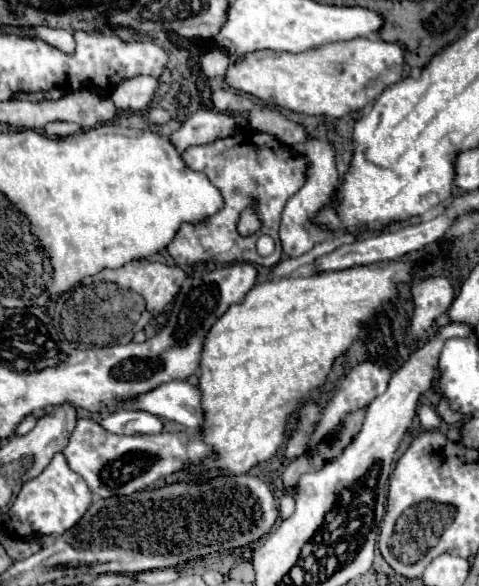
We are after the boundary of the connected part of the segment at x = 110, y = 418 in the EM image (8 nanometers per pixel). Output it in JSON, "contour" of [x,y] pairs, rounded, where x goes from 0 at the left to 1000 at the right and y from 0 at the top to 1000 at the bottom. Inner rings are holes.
{"contour":[[[251,696],[242,703],[221,706],[209,717],[209,727],[234,741],[326,741],[338,734],[338,717],[296,703],[296,700],[267,700]]]}

